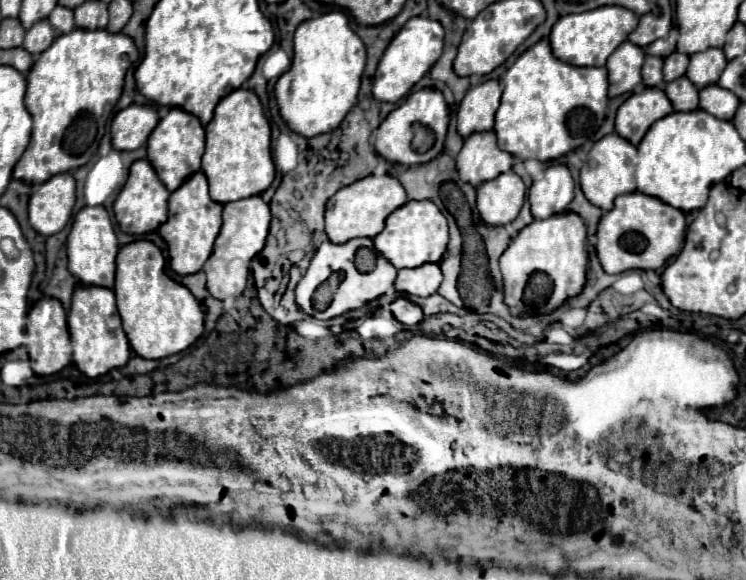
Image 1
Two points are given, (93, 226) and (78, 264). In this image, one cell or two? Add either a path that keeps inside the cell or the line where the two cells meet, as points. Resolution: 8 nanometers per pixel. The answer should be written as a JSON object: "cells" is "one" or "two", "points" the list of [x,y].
{"cells":"one","points":[[88,222],[79,226],[76,253]]}

